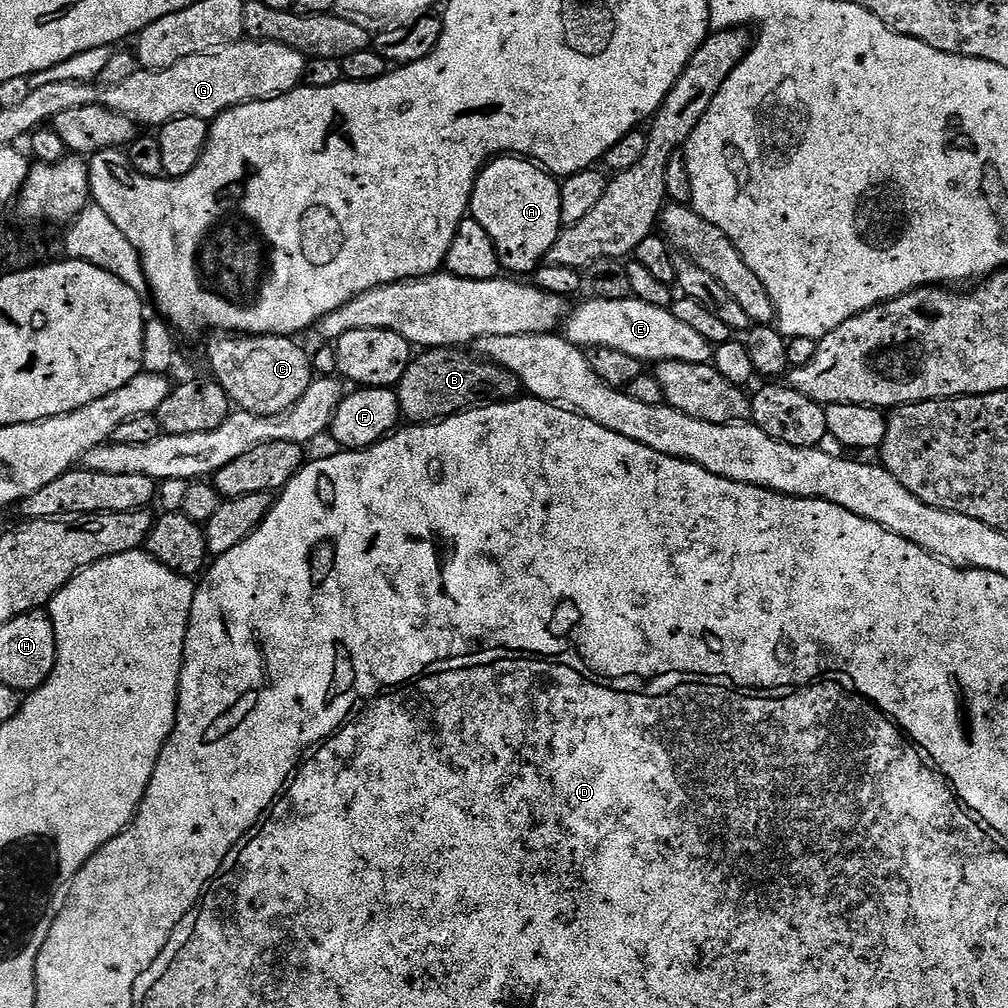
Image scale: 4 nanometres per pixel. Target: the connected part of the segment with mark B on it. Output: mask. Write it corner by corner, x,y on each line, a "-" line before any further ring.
459,347
430,348
412,359
406,374
402,374
400,383
394,388
405,421
412,424
436,424
469,408
504,404
521,395
521,382
513,372
483,358
471,360
464,352
467,351

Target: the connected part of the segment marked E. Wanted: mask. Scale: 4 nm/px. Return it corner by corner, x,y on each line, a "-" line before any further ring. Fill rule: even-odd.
635,298
589,299
577,308
575,305
574,311
566,320
566,338
576,347
587,350
594,346
610,346
612,350
622,350
622,354
631,354
645,362
673,360
695,364
713,363
714,345
692,327
685,326
679,318
674,318
671,308
650,306
650,302
642,302

